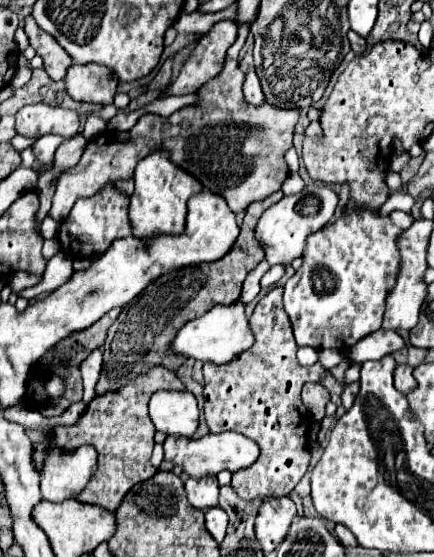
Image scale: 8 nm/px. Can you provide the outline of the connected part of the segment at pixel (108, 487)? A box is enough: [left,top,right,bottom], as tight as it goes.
[33,366,185,512]

